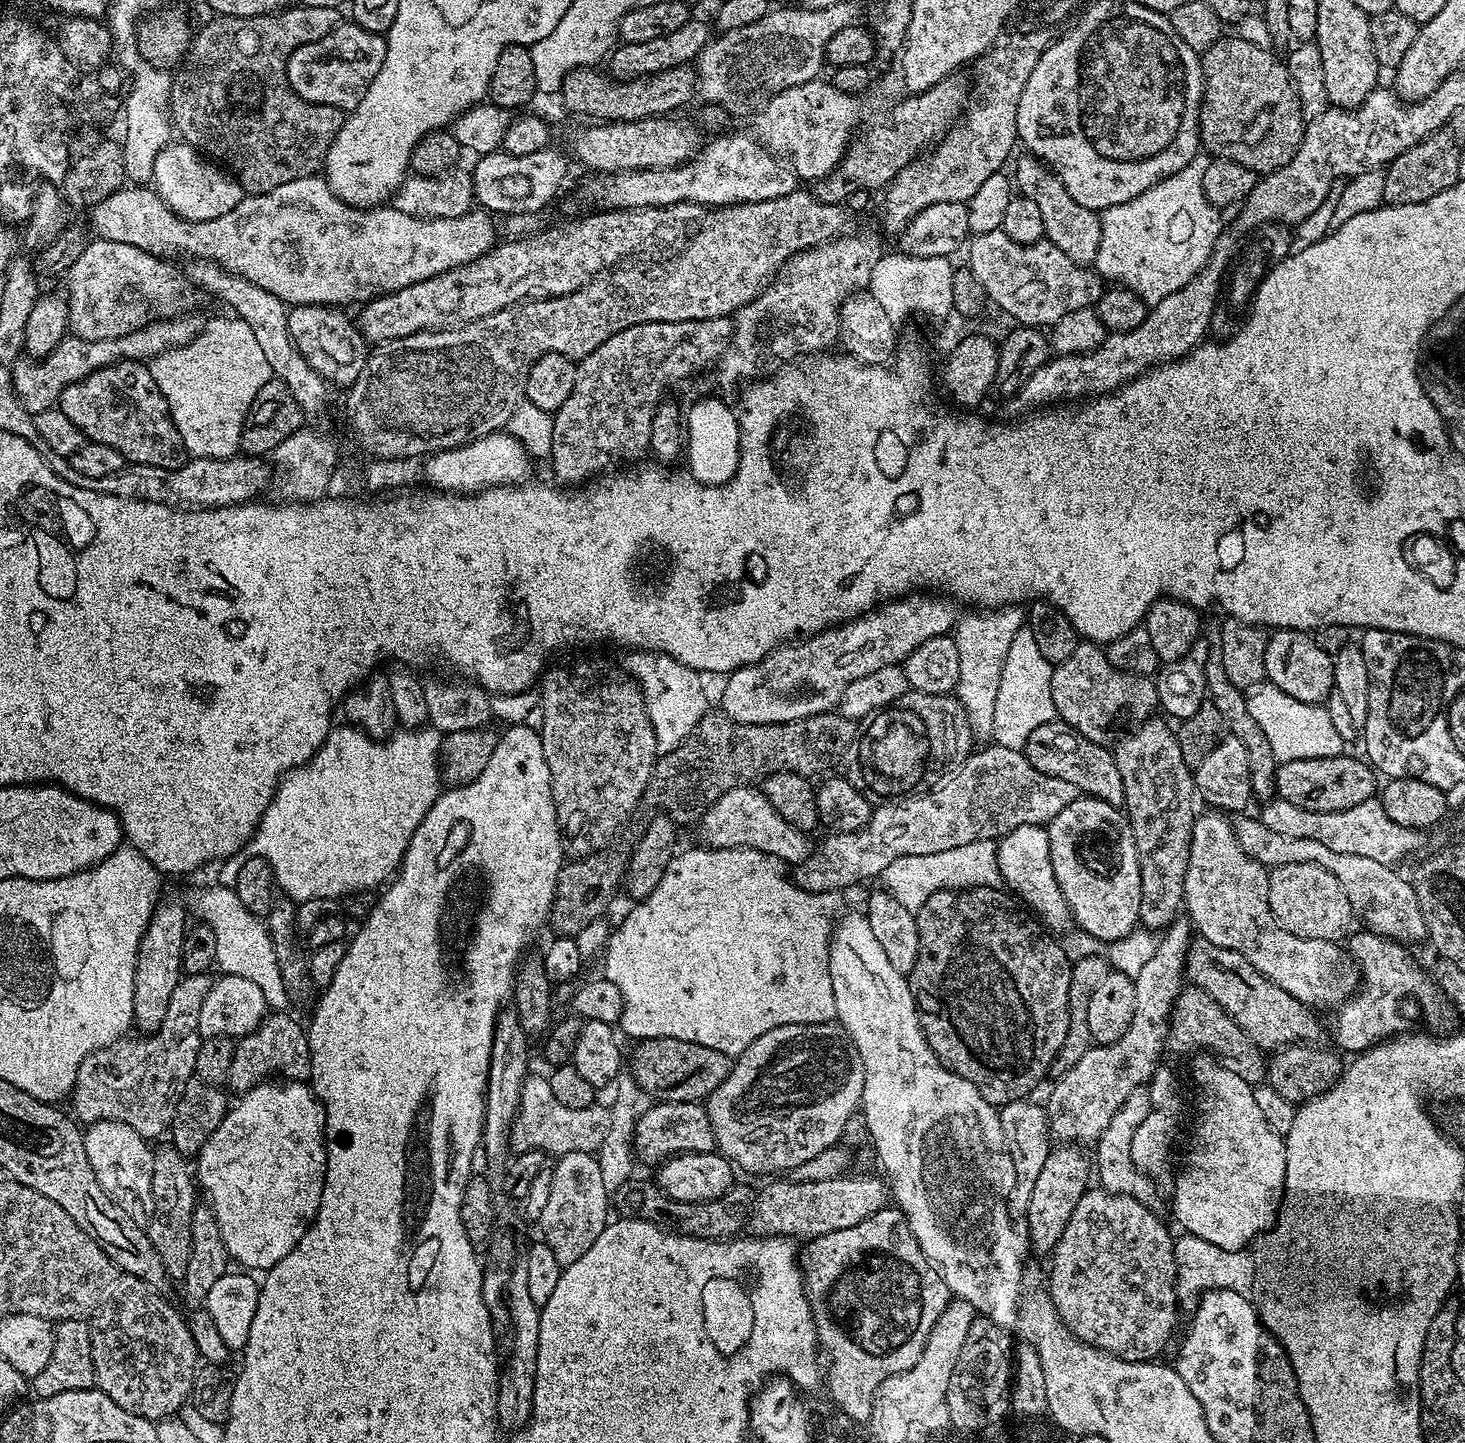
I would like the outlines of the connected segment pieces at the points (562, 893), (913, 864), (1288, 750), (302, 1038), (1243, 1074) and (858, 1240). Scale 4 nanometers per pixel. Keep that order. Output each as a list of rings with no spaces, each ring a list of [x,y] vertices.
[[[612,851],[591,852],[589,856],[565,863],[562,869],[562,883],[557,887],[550,917],[551,927],[556,927],[555,931],[559,935],[575,938],[584,927],[604,916],[602,914],[607,910],[616,887],[619,884],[621,887],[626,876],[625,853]]]
[[[980,842],[975,846],[954,846],[954,850],[942,850],[938,854],[918,854],[894,858],[882,873],[883,891],[892,896],[903,908],[913,910],[922,907],[930,894],[947,888],[991,888],[1001,883],[997,862],[996,844]]]
[[[1267,682],[1250,686],[1246,695],[1250,714],[1258,726],[1262,726],[1262,734],[1266,734],[1266,742],[1270,742],[1276,761],[1330,758],[1345,751],[1346,741],[1340,737],[1338,730],[1334,730],[1327,707],[1298,702],[1298,698],[1290,698],[1290,694]]]
[[[269,1014],[256,1029],[250,1034],[239,1037],[235,1041],[234,1062],[230,1062],[230,1074],[228,1075],[227,1087],[233,1093],[243,1094],[260,1084],[271,1081],[273,1078],[283,1078],[288,1082],[304,1082],[311,1077],[312,1063],[310,1062],[310,1046],[308,1045],[308,1033],[305,1025],[299,1024],[288,1014]]]
[[[1195,986],[1181,987],[1176,1004],[1172,1008],[1172,1018],[1168,1025],[1167,1047],[1176,1052],[1191,1053],[1195,1044],[1205,1044],[1205,1049],[1211,1050],[1228,1068],[1242,1078],[1242,1082],[1250,1085],[1263,1084],[1268,1078],[1268,1061],[1265,1049],[1256,1045],[1255,1042],[1224,1012],[1222,1006],[1206,994],[1206,990]]]
[[[895,1206],[878,1210],[878,1214],[858,1222],[856,1226],[846,1226],[846,1230],[834,1230],[830,1234],[822,1234],[818,1238],[807,1241],[799,1253],[798,1263],[804,1279],[804,1295],[808,1298],[808,1305],[814,1318],[818,1348],[826,1361],[826,1388],[828,1384],[828,1392],[832,1395],[831,1403],[839,1411],[845,1412],[848,1417],[856,1421],[857,1425],[867,1425],[872,1418],[872,1403],[878,1386],[882,1386],[882,1382],[886,1382],[886,1378],[910,1370],[910,1366],[914,1366],[914,1362],[918,1362],[918,1358],[922,1358],[922,1350],[926,1346],[926,1340],[930,1338],[930,1330],[934,1330],[934,1322],[938,1322],[942,1310],[948,1305],[950,1293],[944,1287],[940,1273],[926,1258],[926,1254],[922,1254],[922,1246],[918,1246],[918,1238],[914,1238],[908,1225],[908,1219]]]

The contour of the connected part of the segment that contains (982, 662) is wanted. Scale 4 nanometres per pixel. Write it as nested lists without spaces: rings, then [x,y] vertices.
[[[1023,607],[990,608],[972,610],[969,616],[961,615],[954,629],[954,639],[958,646],[958,682],[954,695],[966,710],[972,727],[972,735],[977,741],[992,740],[994,730],[994,698],[998,698],[998,682],[1002,678],[1002,662],[1006,662],[1006,653],[1014,634],[1025,627],[1026,612]]]

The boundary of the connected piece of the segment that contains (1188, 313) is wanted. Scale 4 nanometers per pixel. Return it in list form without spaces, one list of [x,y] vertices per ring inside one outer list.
[[[1228,234],[1221,235],[1216,241],[1216,249],[1212,251],[1208,265],[1185,288],[1170,294],[1162,302],[1151,305],[1142,326],[1105,335],[1093,352],[1086,352],[1082,356],[1053,355],[1048,363],[1034,370],[1034,374],[1024,381],[1018,400],[1024,404],[1048,404],[1051,400],[1070,402],[1068,400],[1074,396],[1103,396],[1124,387],[1150,368],[1188,355],[1207,337],[1204,335],[1209,335],[1212,315],[1218,307],[1216,295],[1219,292],[1221,295],[1222,285],[1233,259],[1234,247],[1232,248],[1231,238]]]

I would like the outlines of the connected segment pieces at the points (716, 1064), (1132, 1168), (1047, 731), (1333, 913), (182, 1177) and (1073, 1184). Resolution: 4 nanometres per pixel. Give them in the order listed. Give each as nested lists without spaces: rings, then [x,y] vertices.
[[[678,1038],[641,1040],[635,1047],[636,1057],[630,1069],[632,1079],[653,1101],[666,1104],[703,1101],[714,1090],[718,1090],[718,1086],[722,1086],[734,1063],[733,1057],[722,1054],[722,1050],[710,1050],[710,1046],[698,1046]]]
[[[1147,1087],[1136,1088],[1130,1098],[1126,1098],[1124,1105],[1110,1118],[1110,1126],[1095,1141],[1096,1160],[1094,1156],[1094,1176],[1098,1179],[1099,1187],[1114,1194],[1126,1194],[1132,1196],[1138,1202],[1149,1206],[1155,1205],[1156,1188],[1151,1176],[1145,1176],[1136,1163],[1132,1161],[1132,1134],[1146,1122],[1146,1114],[1152,1112],[1152,1094]]]
[[[1057,718],[1038,726],[1038,730],[1034,730],[1032,737],[1025,742],[1022,751],[1034,770],[1074,782],[1077,793],[1095,796],[1097,800],[1105,800],[1110,806],[1123,809],[1122,774],[1118,774],[1115,755],[1106,749],[1104,744],[1090,742]]]
[[[1287,864],[1268,874],[1268,901],[1274,918],[1298,938],[1343,941],[1353,931],[1354,913],[1342,882],[1317,864]]]
[[[165,1146],[154,1155],[154,1214],[146,1231],[158,1258],[162,1258],[165,1277],[183,1281],[190,1258],[190,1218],[198,1207],[198,1185],[189,1161],[174,1147]]]
[[[1056,1146],[1049,1151],[1046,1166],[1034,1181],[1034,1190],[1030,1193],[1030,1204],[1026,1206],[1023,1223],[1028,1230],[1028,1243],[1031,1251],[1051,1253],[1056,1247],[1066,1226],[1070,1222],[1070,1214],[1074,1214],[1074,1206],[1082,1198],[1082,1194],[1090,1187],[1090,1160],[1079,1152],[1076,1146]]]

